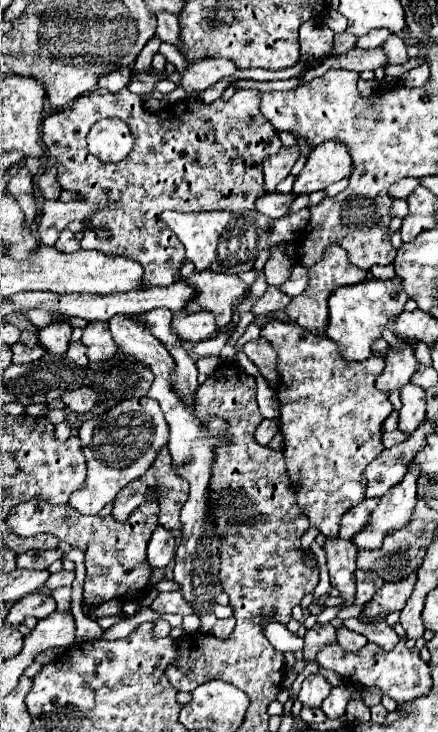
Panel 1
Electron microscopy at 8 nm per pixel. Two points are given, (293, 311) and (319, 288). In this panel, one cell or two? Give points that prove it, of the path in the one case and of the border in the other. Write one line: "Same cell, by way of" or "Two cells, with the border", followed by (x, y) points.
Same cell, by way of (309, 302)

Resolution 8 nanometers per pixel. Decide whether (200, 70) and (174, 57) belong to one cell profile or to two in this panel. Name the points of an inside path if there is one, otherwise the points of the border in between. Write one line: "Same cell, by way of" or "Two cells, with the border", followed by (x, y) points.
Two cells, with the border (181, 74), (186, 70), (190, 62)

